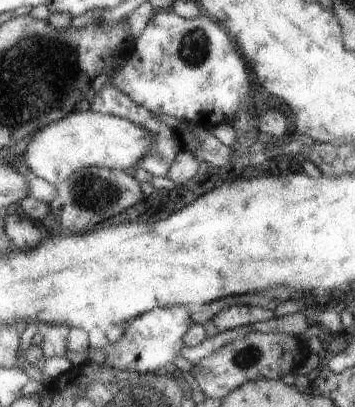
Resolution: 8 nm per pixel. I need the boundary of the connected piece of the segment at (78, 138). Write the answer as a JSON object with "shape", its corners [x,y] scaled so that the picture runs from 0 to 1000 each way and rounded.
{"shape":[[[237,263],[104,322],[73,359],[73,371],[48,393],[82,413],[93,432],[132,440],[132,447],[158,455],[248,410],[372,420],[383,398],[408,376],[423,376],[428,359],[428,332],[406,312],[330,283],[301,283]]]}

